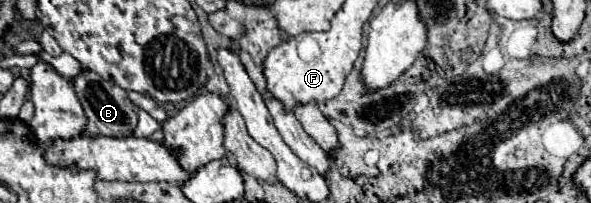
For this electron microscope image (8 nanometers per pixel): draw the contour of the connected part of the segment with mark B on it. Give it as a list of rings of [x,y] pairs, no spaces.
[[[80,70],[78,76],[72,78],[72,88],[76,96],[80,98],[80,104],[84,106],[84,114],[88,118],[88,126],[84,128],[86,136],[110,136],[110,138],[126,138],[132,136],[132,130],[136,128],[138,116],[134,110],[134,104],[128,100],[128,92],[120,86],[114,86],[100,78],[92,70]]]

